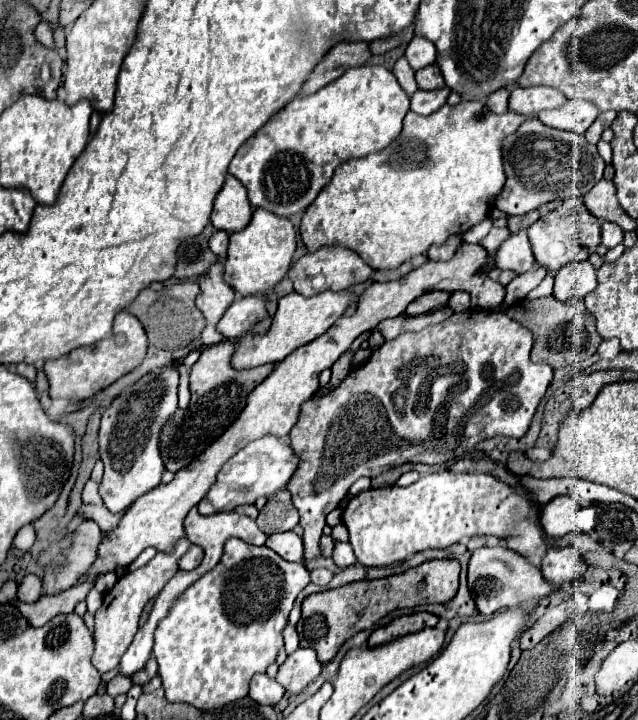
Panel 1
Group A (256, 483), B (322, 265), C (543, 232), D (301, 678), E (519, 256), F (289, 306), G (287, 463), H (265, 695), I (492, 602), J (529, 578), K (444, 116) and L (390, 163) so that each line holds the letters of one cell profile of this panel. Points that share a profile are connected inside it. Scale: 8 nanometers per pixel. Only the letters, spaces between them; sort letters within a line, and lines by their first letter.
A G
B
C
D
E
F
H
I J
K L

